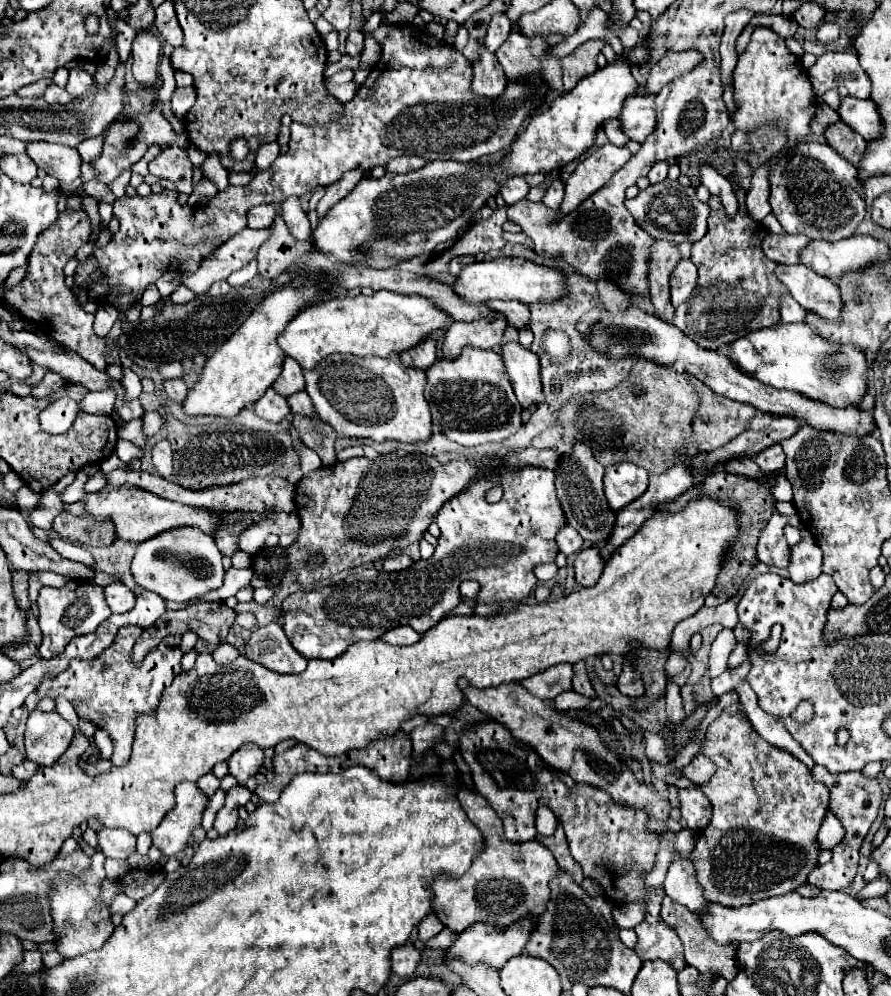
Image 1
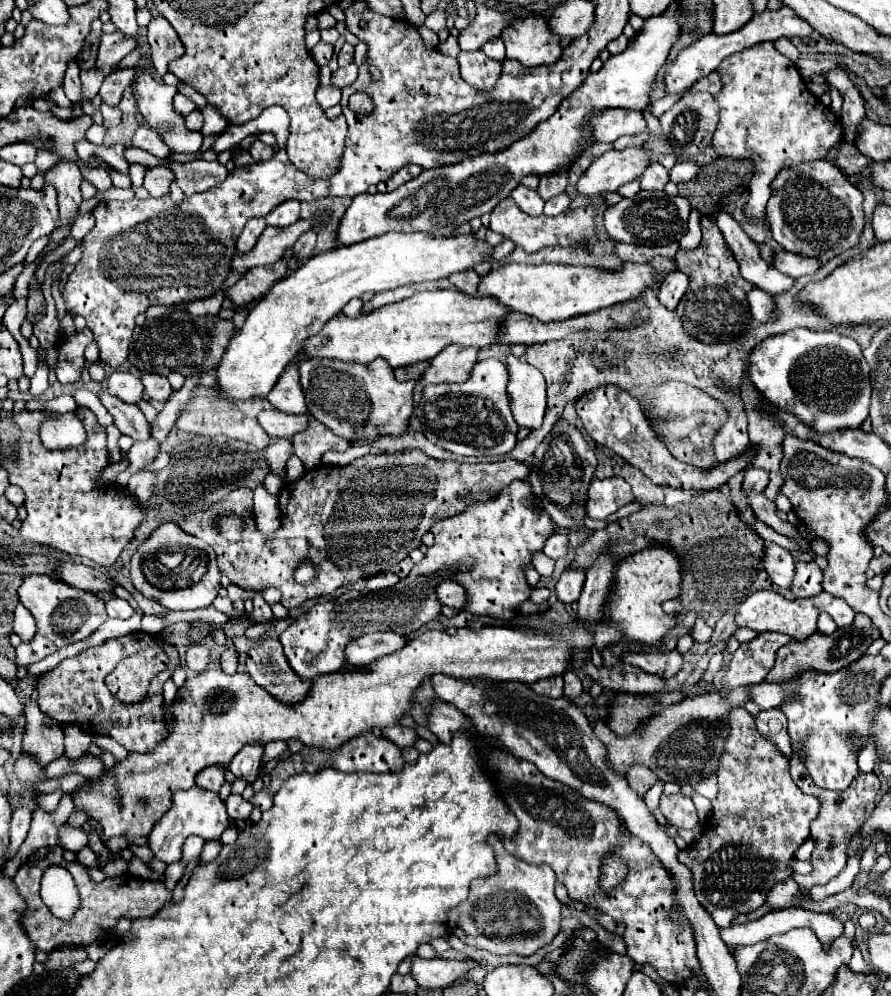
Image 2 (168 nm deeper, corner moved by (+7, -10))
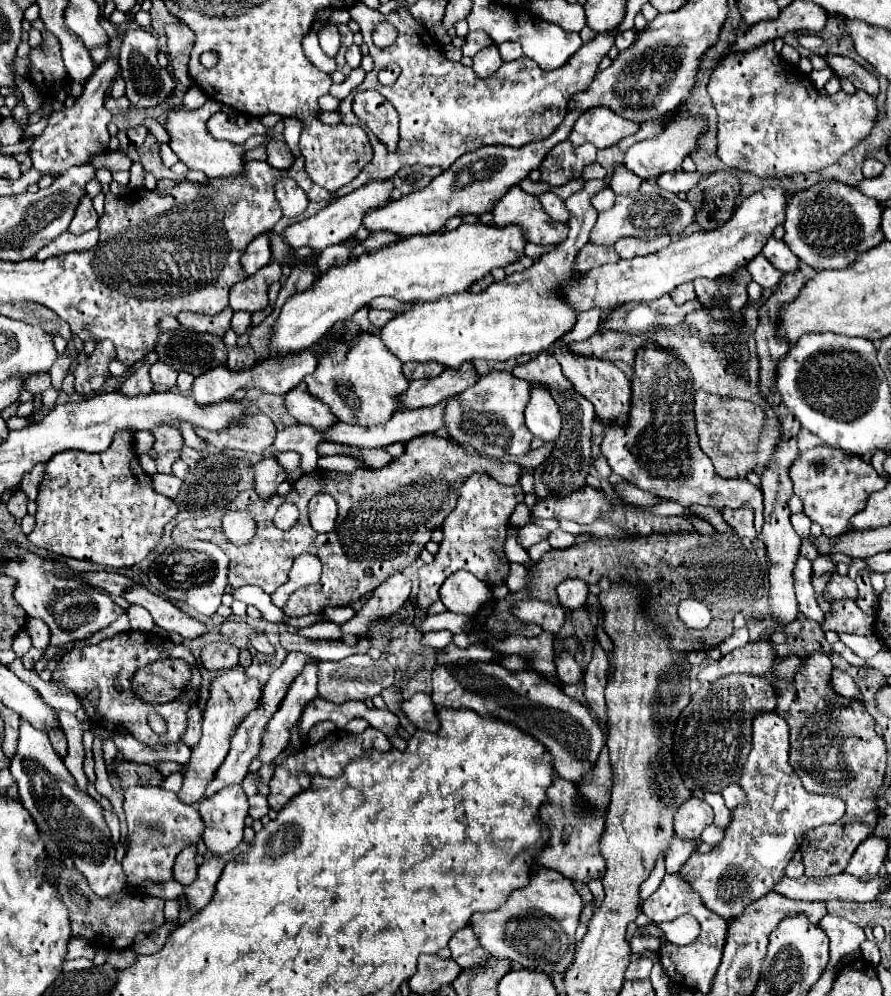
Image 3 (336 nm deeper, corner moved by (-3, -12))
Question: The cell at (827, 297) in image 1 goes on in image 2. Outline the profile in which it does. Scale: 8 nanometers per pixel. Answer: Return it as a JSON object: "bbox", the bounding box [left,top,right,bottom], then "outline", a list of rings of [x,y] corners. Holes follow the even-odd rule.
{"bbox":[716,211,794,293],"outline":[[[724,211],[718,213],[716,225],[720,227],[728,247],[732,249],[734,259],[740,265],[740,275],[746,281],[754,283],[758,289],[768,293],[782,293],[792,287],[794,279],[790,279],[788,275],[782,275],[778,269],[774,269],[760,257],[758,245],[742,231],[742,227],[734,221],[732,215]]]}

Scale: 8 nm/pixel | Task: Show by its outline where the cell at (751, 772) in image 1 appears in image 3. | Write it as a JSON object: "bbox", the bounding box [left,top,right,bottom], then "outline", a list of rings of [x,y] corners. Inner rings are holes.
{"bbox":[680,711,846,919],"outline":[[[774,711],[756,715],[752,721],[752,751],[740,775],[746,803],[732,809],[732,821],[724,831],[724,841],[710,853],[698,855],[694,851],[680,869],[704,905],[724,919],[738,917],[752,901],[772,891],[772,871],[786,869],[806,831],[824,823],[836,823],[844,815],[846,805],[840,797],[814,795],[802,789],[788,755],[788,723]]]}

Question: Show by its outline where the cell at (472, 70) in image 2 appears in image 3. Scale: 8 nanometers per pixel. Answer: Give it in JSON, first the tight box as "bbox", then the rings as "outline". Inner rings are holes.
{"bbox":[472,45,502,79],"outline":[[[490,45],[490,47],[486,47],[486,49],[482,49],[480,53],[476,53],[474,55],[474,65],[472,65],[472,69],[474,69],[474,73],[478,73],[482,79],[486,79],[486,77],[492,77],[500,67],[502,67],[502,57],[500,57],[500,53],[498,53],[498,47],[496,45]]]}

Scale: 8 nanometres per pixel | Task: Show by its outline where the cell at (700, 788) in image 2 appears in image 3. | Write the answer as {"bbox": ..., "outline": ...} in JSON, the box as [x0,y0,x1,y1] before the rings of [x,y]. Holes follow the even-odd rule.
{"bbox":[720,785,744,809],"outline":[[[728,785],[728,787],[724,787],[724,789],[720,791],[720,795],[724,797],[728,809],[734,809],[736,805],[744,803],[744,791],[740,789],[740,785]]]}

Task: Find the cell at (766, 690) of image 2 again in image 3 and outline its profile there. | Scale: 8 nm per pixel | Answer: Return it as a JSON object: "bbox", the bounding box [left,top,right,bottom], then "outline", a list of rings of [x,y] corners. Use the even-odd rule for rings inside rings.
{"bbox":[830,669,860,697],"outline":[[[834,669],[832,671],[830,681],[832,681],[832,689],[836,693],[840,693],[840,695],[848,695],[848,697],[858,697],[860,695],[860,689],[856,687],[854,679],[848,673],[840,671],[840,669]]]}

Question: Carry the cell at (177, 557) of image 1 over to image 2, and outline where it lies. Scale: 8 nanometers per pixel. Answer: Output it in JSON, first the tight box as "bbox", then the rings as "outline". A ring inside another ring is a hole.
{"bbox":[130,523,220,611],"outline":[[[166,523],[158,527],[152,533],[152,537],[148,537],[136,549],[130,563],[130,577],[134,587],[144,597],[158,601],[170,611],[208,607],[218,597],[218,587],[220,587],[220,569],[216,565],[214,549],[202,539],[184,533],[176,523]],[[176,551],[186,551],[186,559],[180,571],[172,571],[160,563],[160,553],[176,553]]]}

